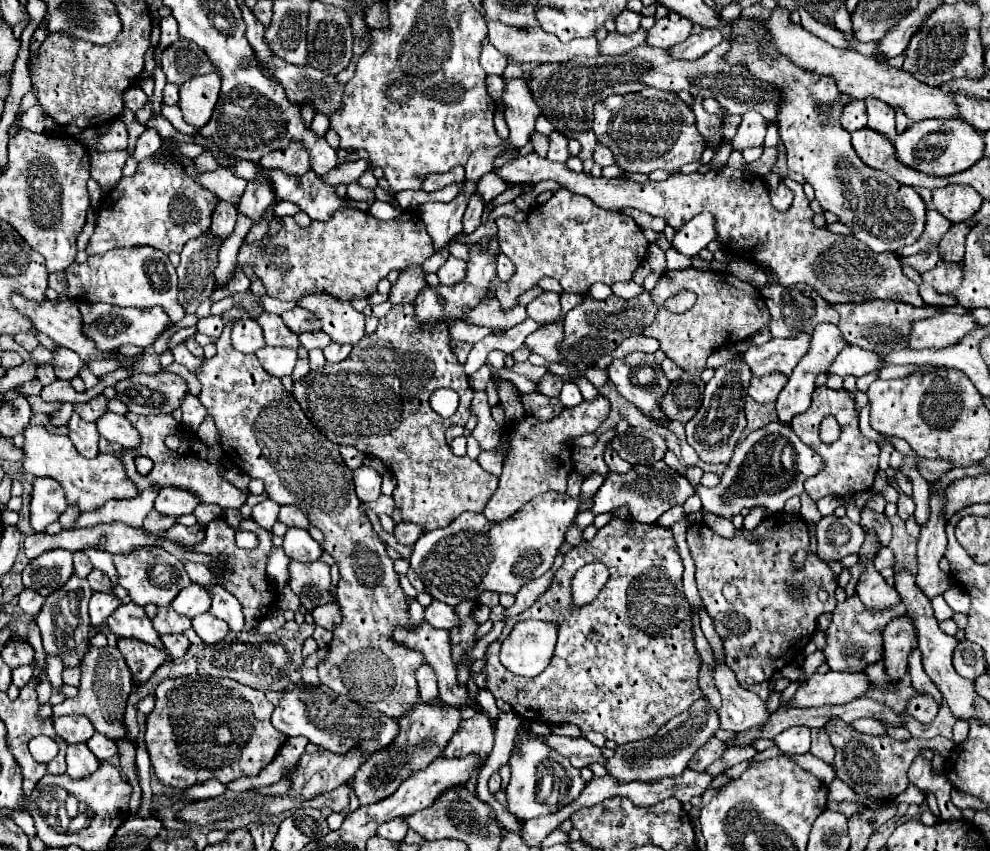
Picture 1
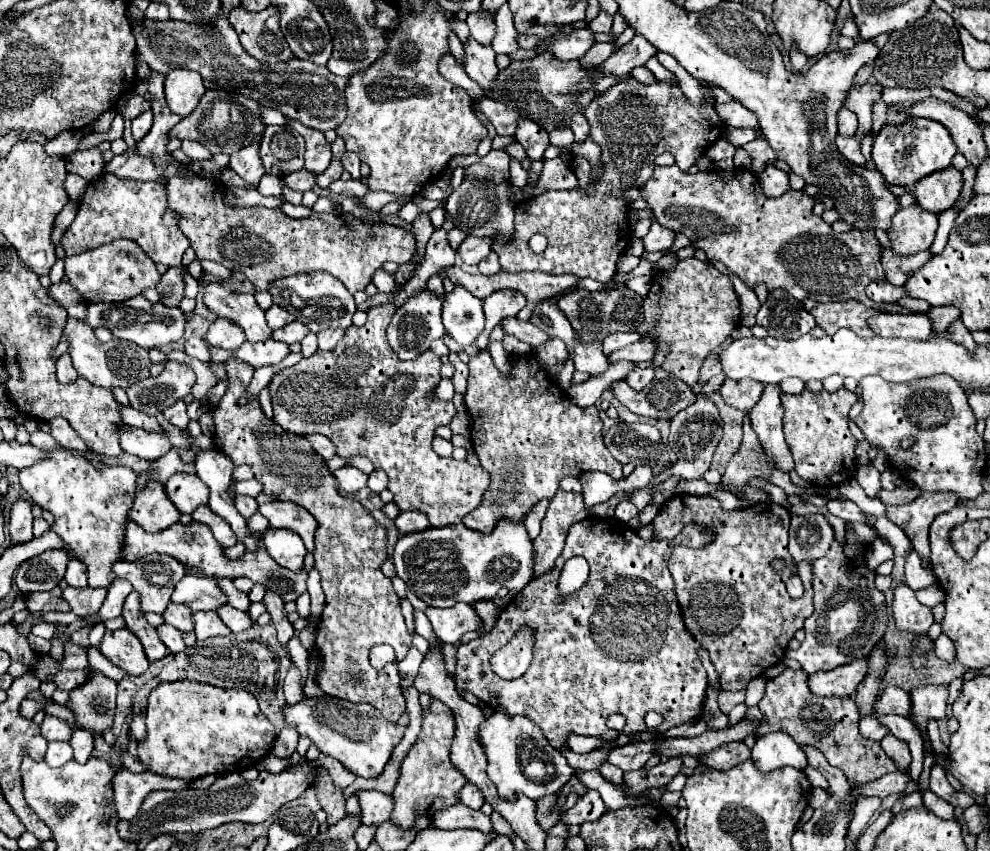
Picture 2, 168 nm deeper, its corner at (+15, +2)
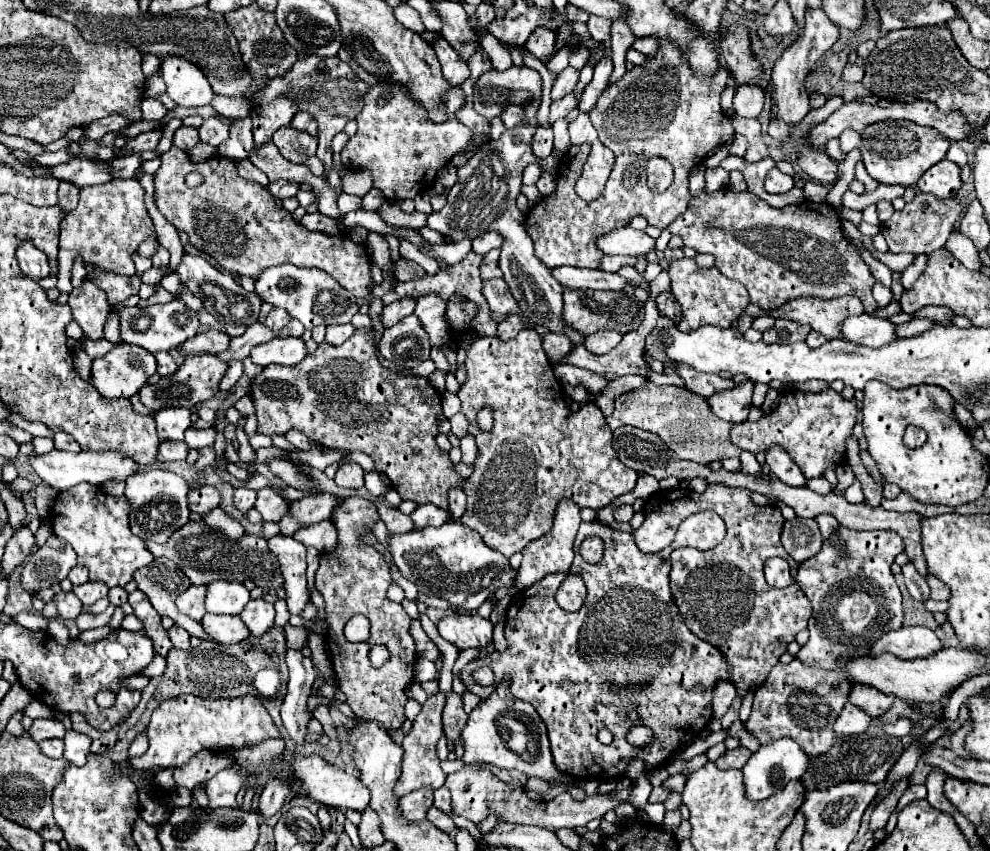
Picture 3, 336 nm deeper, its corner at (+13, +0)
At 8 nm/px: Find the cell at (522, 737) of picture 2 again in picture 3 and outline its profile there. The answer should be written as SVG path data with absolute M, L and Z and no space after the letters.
M503 685L497 687L487 701L481 701L479 707L469 715L461 739L465 763L491 763L499 769L517 769L527 775L527 779L537 777L547 783L563 775L553 763L549 737L541 717L529 703L513 699L509 689L503 689Z

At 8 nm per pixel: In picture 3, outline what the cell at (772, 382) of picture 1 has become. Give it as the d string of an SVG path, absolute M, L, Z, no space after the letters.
M743 381L731 389L725 389L721 393L711 395L707 401L711 405L711 411L725 421L743 423L751 409L751 397L753 397L753 383Z

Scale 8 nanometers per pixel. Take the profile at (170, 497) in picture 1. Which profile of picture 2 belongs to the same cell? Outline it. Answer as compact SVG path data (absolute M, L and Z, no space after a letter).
M177 473L165 483L165 491L181 513L193 513L199 505L207 505L209 501L209 489L197 475Z

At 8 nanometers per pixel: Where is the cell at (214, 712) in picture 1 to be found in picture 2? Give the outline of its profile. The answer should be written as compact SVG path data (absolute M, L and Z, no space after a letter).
M175 681L161 683L149 695L147 705L147 737L137 747L137 757L141 763L149 765L149 769L157 775L175 777L193 781L203 775L227 775L239 773L249 765L257 765L265 753L271 751L275 741L275 729L269 719L261 713L257 699L243 689L217 689L213 685L201 685L197 681Z

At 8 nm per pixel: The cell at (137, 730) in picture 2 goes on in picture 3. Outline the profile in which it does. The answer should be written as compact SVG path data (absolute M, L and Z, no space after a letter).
M143 731L143 733L139 733L139 735L135 737L135 741L131 743L129 755L131 755L131 757L137 757L137 755L143 755L145 751L147 751L147 735L145 735L145 731Z

